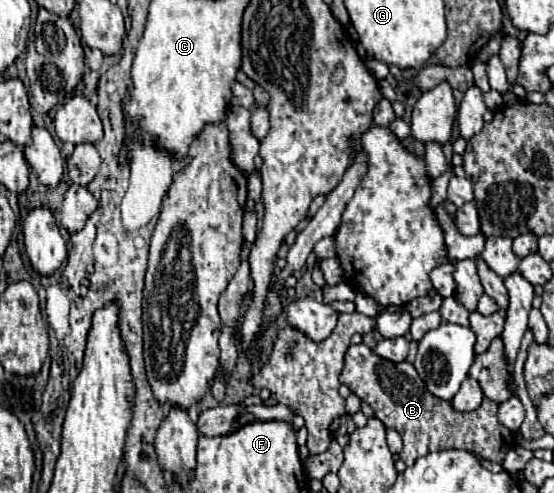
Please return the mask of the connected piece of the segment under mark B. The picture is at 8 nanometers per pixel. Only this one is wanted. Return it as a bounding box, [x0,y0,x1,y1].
[339,344,515,466]

